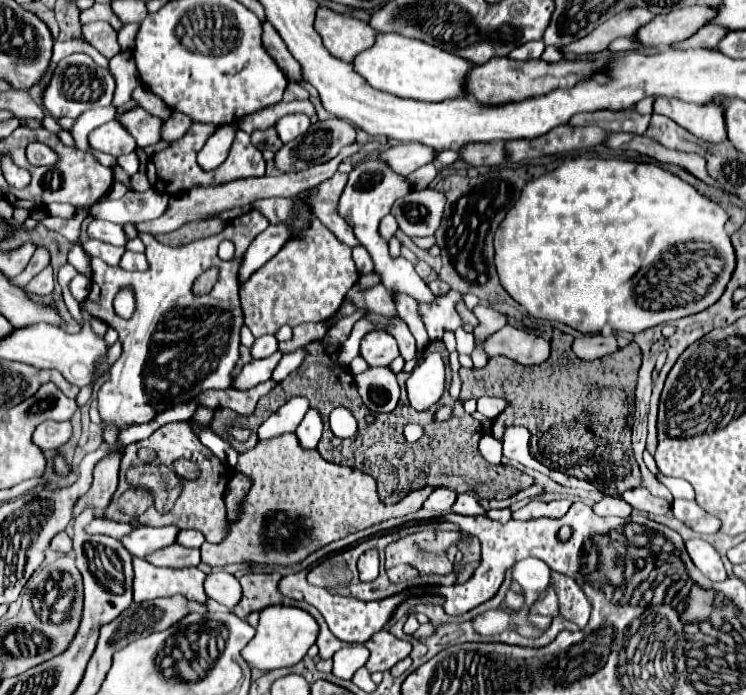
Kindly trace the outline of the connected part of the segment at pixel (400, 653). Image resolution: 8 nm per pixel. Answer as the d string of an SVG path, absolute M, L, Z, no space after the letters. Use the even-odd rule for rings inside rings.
M386 629L374 633L364 645L370 652L365 665L370 673L392 669L400 659L408 657L410 651L412 651L412 645L408 641L402 641L402 639L394 637Z

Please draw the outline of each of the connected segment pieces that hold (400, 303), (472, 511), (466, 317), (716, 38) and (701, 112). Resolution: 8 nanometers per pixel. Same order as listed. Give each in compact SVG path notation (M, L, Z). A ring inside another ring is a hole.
M396 295L396 311L400 317L404 317L404 321L408 323L412 335L416 337L416 341L420 343L420 347L426 347L426 343L430 341L428 339L428 333L426 333L426 327L418 315L418 301L410 295Z
M472 493L458 495L452 511L460 513L460 515L486 515L486 509L478 503L476 495L472 495Z
M461 300L456 303L456 311L458 311L458 315L460 315L462 323L470 323L472 327L476 327L476 325L478 325L478 319L474 317L474 313L472 313L470 309L466 309L464 301Z
M706 25L702 27L696 35L692 35L690 39L676 43L676 49L690 49L690 47L716 47L720 43L720 39L728 33L728 29L716 27L716 25Z
M656 99L654 101L654 113L670 117L680 127L690 131L692 135L710 141L710 143L722 143L728 141L726 127L724 127L724 109L710 105L696 105L696 103L684 103L678 99Z

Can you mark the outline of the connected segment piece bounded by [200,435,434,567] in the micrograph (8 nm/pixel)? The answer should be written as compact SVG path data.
M282 435L258 445L238 457L238 473L248 475L254 485L246 495L240 519L230 523L228 537L214 545L200 547L202 563L224 567L230 563L256 561L262 565L294 565L304 561L320 547L338 541L370 525L418 511L434 487L422 487L408 493L396 505L384 505L376 493L376 481L344 465L328 463L318 451L304 451L296 435Z

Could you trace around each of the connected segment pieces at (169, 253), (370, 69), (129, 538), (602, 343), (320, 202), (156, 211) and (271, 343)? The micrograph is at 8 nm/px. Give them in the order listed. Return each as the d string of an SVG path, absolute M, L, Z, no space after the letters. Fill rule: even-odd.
M252 211L246 215L240 215L238 219L232 219L226 223L226 227L206 239L192 241L188 245L180 247L168 247L159 243L155 237L148 233L138 233L138 237L145 245L145 255L148 260L148 271L124 271L122 267L110 267L100 259L92 259L94 275L92 275L92 289L90 295L84 301L84 309L92 315L102 319L106 325L118 331L118 339L122 343L122 355L118 361L110 367L108 379L102 383L98 391L98 411L100 419L106 425L114 425L118 431L142 423L152 421L158 413L162 413L166 407L186 403L194 399L196 395L208 391L208 389L228 389L232 383L230 371L234 369L238 361L238 347L240 347L240 327L244 325L240 301L238 301L238 267L244 251L248 249L250 241L262 233L268 227L268 219L260 215L260 211ZM222 239L230 239L236 245L236 259L232 261L220 261L218 257L218 245ZM208 267L220 267L220 279L214 285L214 289L208 295L196 297L192 293L192 283L206 271ZM124 287L130 287L136 297L136 309L130 319L122 319L116 315L112 303L118 291Z
M378 33L376 43L368 51L362 51L352 65L354 71L360 73L374 89L420 101L444 101L462 97L464 77L468 67L472 67L472 63L466 59L460 59L448 51L440 51L440 47L396 33Z
M138 527L130 535L124 535L120 543L130 551L134 557L146 557L148 553L168 547L176 541L178 529L176 527Z
M576 335L572 343L572 351L576 357L592 361L604 355L610 355L618 349L614 335Z
M336 173L332 179L324 181L322 185L314 187L312 191L312 205L316 215L320 217L320 221L346 245L356 247L360 245L360 241L356 239L352 227L338 215L336 207L338 207L338 199L346 187L346 179L348 175L344 173Z
M148 189L144 193L128 191L122 199L104 199L96 203L88 217L92 219L104 219L112 223L140 223L148 219L156 219L168 211L170 197L166 193L158 193L156 189Z
M264 335L264 337L258 337L250 349L250 355L252 359L264 359L264 357L270 357L272 353L278 351L278 341L274 335Z

